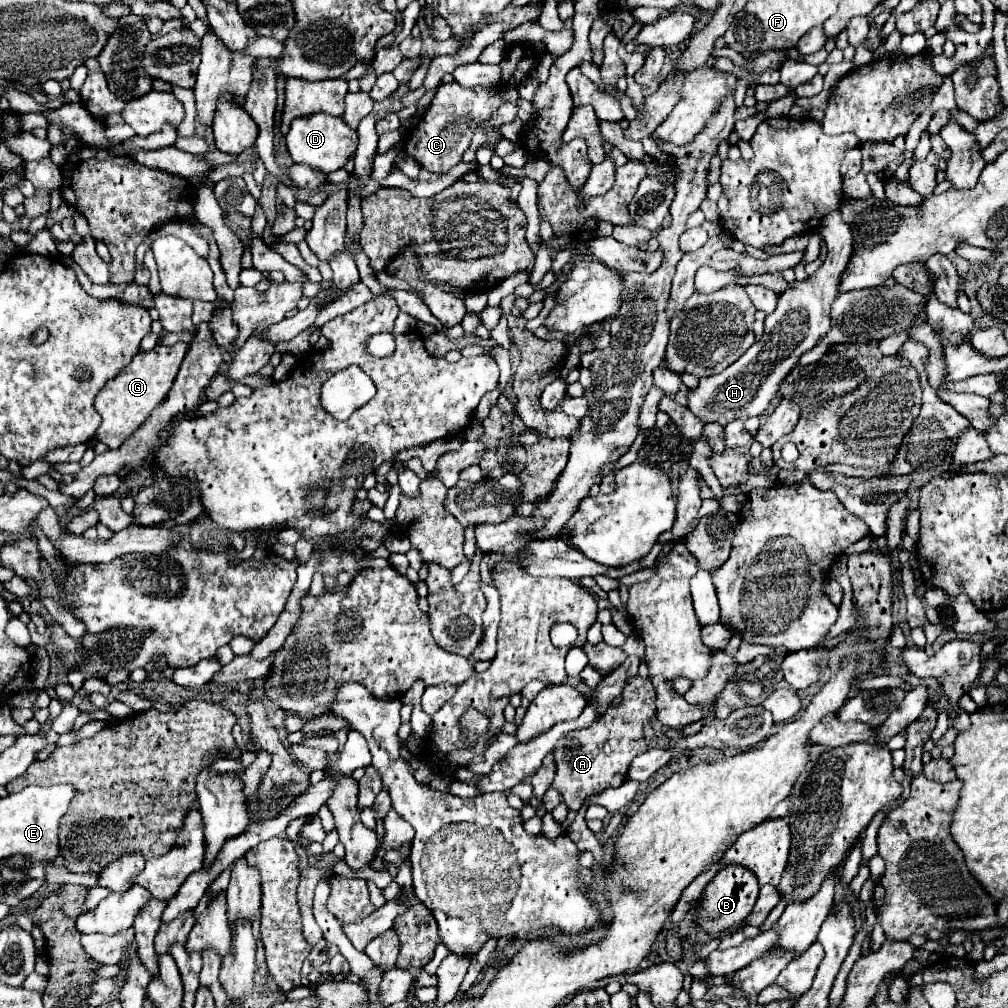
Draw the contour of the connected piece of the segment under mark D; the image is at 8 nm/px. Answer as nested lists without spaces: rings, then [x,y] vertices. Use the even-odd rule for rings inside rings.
[[[323,113],[295,119],[285,139],[287,139],[287,149],[291,153],[291,159],[295,163],[307,163],[325,173],[341,169],[351,157],[355,157],[357,151],[357,131],[351,129],[341,117],[323,115]]]

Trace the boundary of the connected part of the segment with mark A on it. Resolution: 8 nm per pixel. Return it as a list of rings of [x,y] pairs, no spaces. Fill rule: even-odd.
[[[631,677],[623,689],[623,703],[617,709],[607,709],[591,727],[569,731],[555,745],[555,765],[557,773],[553,787],[561,793],[563,801],[571,811],[579,811],[587,797],[597,795],[609,787],[619,787],[629,773],[631,761],[649,749],[643,737],[643,725],[655,717],[655,687],[651,679]],[[607,743],[607,745],[605,745]]]

